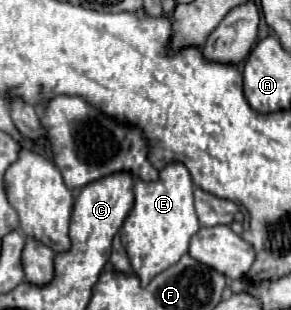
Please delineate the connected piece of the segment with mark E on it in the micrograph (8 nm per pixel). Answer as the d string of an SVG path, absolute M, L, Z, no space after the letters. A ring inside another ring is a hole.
M167 163L157 181L137 181L133 185L133 207L119 231L121 243L129 255L131 267L147 287L149 281L175 265L189 249L189 239L199 231L199 219L193 207L193 181L183 163Z

